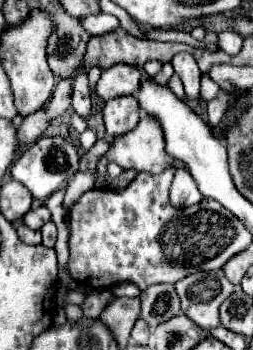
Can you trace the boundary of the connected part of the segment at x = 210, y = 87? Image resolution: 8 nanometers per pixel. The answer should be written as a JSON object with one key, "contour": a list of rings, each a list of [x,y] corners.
{"contour":[[[203,75],[203,79],[201,79],[201,97],[205,101],[211,101],[219,95],[219,91],[221,91],[221,87],[215,81],[211,81],[207,75]]]}

